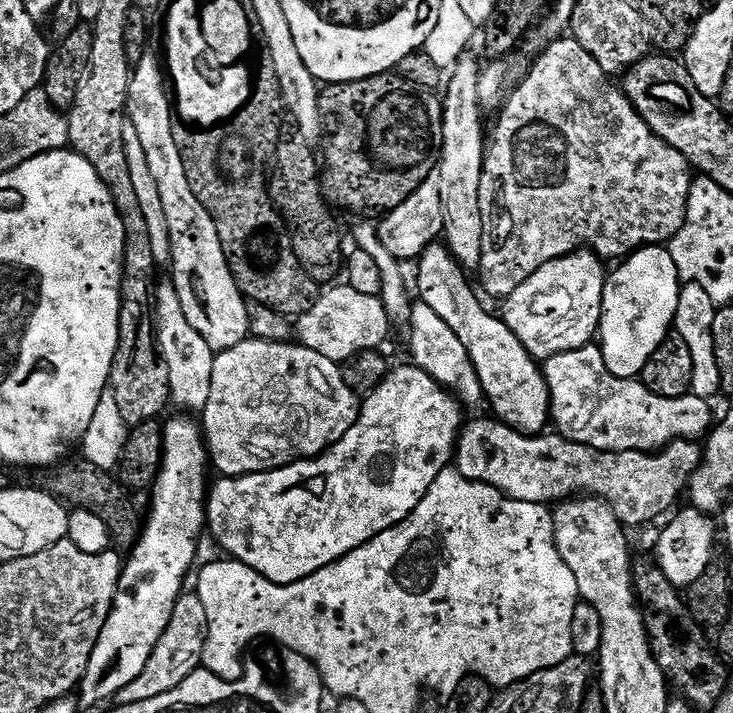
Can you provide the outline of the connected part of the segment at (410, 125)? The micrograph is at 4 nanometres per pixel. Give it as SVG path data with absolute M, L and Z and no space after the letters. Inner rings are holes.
M398 74L371 76L345 84L329 84L320 94L323 183L333 201L352 212L383 214L402 206L428 176L437 171L442 142L444 105L435 91L419 88Z

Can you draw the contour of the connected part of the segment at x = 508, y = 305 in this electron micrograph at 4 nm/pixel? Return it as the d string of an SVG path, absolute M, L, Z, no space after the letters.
M591 250L574 251L554 262L546 262L542 270L530 274L530 278L503 301L502 318L506 326L514 330L518 342L522 342L537 361L578 350L597 339L606 279L604 264Z

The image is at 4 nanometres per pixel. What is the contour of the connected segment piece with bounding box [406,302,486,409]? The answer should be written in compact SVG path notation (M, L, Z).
M416 302L408 314L406 325L408 331L408 352L411 363L426 370L443 388L448 389L465 409L476 408L485 403L486 397L482 390L482 382L478 382L478 374L474 370L474 362L470 362L470 354L466 354L466 346L458 339L458 334L430 310L430 306Z

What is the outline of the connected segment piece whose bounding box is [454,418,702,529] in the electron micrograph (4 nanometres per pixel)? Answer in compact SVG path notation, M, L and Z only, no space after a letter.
M487 419L472 420L469 424L467 421L461 427L454 451L455 471L461 472L467 480L476 484L494 486L502 495L518 502L550 506L577 494L587 494L606 502L606 506L614 510L621 524L629 529L636 528L639 524L648 524L651 520L658 519L663 512L671 513L677 507L676 499L685 495L688 483L692 481L702 459L701 445L694 440L672 440L659 452L603 452L559 434L523 436L501 420Z

